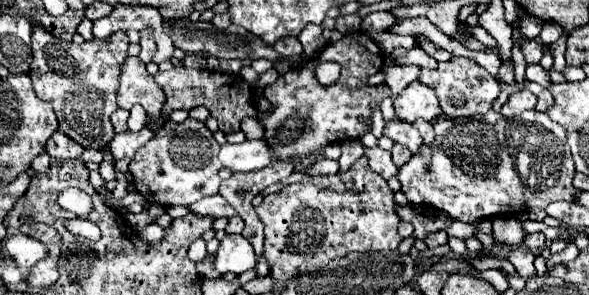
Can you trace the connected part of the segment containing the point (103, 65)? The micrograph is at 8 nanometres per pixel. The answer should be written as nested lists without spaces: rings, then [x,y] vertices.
[[[28,17],[28,21],[32,23],[32,63],[30,63],[30,77],[32,77],[32,83],[34,83],[36,95],[40,99],[52,103],[54,113],[56,113],[58,123],[60,123],[60,131],[64,135],[68,135],[70,139],[74,139],[82,147],[94,147],[94,145],[98,145],[98,149],[102,149],[114,137],[114,127],[110,123],[110,115],[118,109],[116,107],[118,75],[120,75],[120,69],[122,69],[122,63],[126,59],[126,51],[128,51],[128,45],[130,45],[126,33],[118,31],[110,39],[92,39],[92,41],[82,43],[82,45],[72,43],[70,45],[70,53],[72,55],[68,59],[72,59],[72,63],[76,63],[76,69],[80,69],[80,71],[68,75],[66,71],[62,73],[62,69],[56,67],[56,37],[52,37],[52,33],[48,33],[46,29],[42,29],[42,25],[36,25],[36,21],[32,21],[30,17]]]

